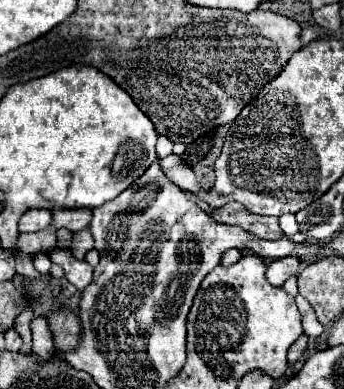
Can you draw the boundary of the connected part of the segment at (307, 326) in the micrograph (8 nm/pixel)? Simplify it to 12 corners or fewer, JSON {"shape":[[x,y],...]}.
{"shape":[[297,295],[303,317],[303,333],[319,337],[325,327],[317,321],[313,307]]}

